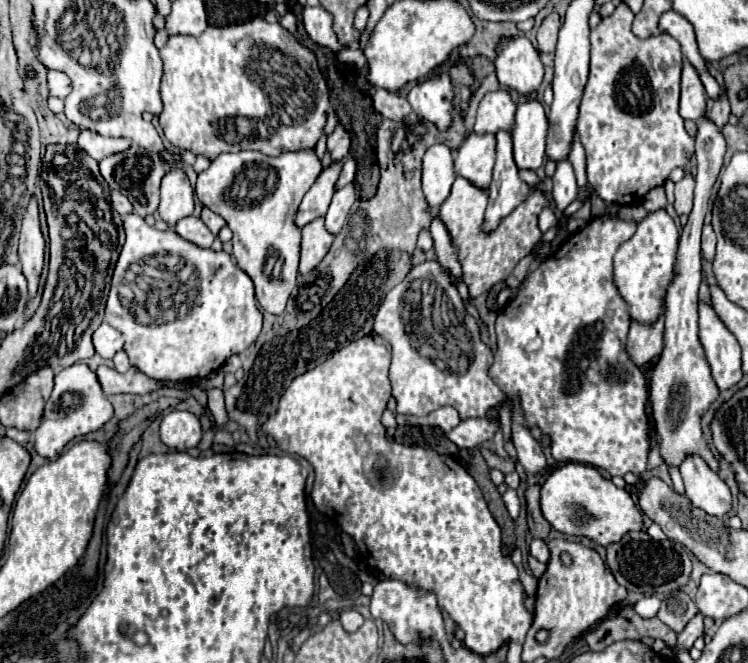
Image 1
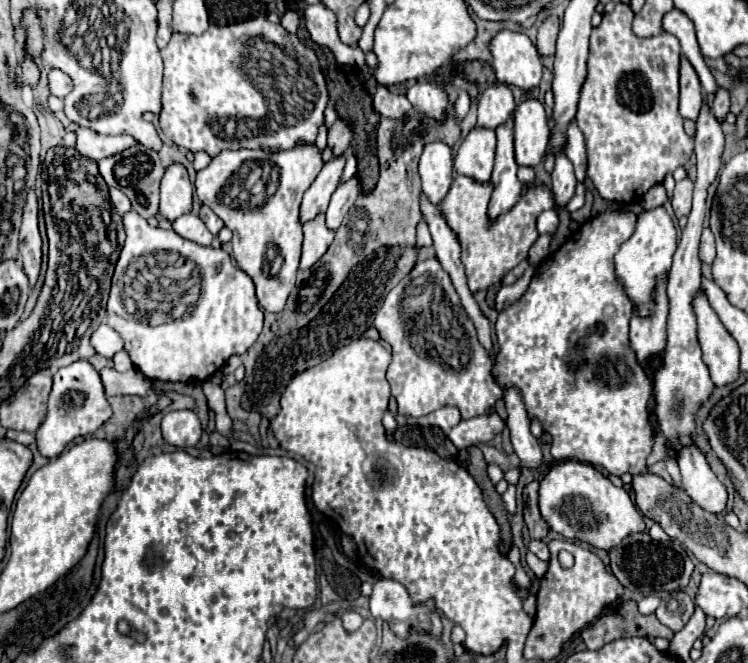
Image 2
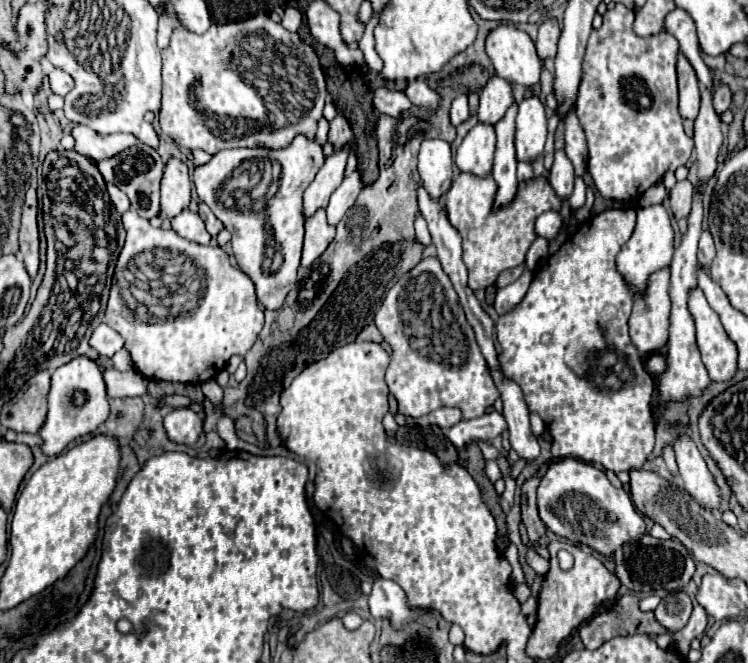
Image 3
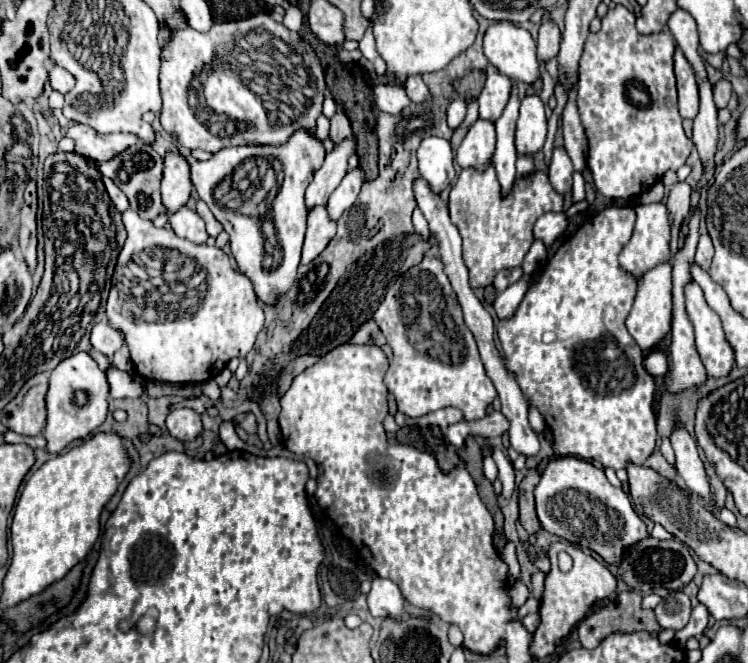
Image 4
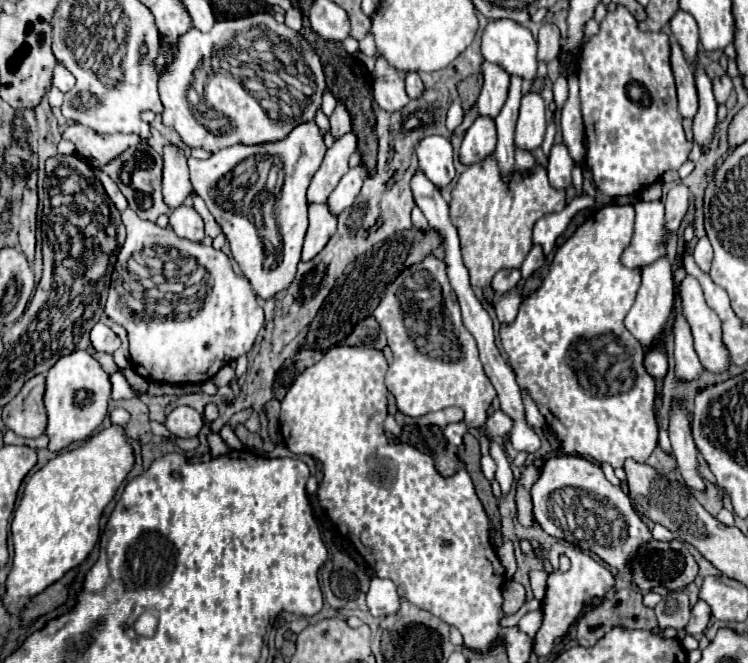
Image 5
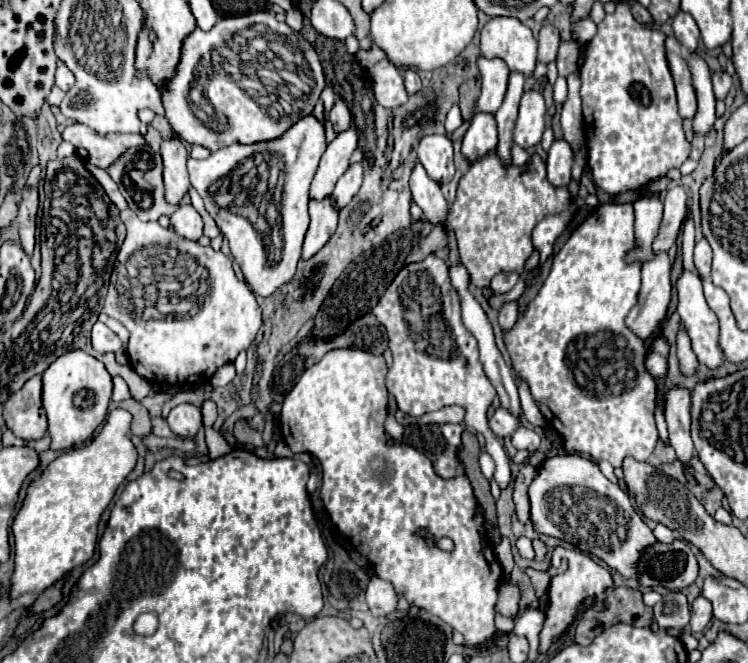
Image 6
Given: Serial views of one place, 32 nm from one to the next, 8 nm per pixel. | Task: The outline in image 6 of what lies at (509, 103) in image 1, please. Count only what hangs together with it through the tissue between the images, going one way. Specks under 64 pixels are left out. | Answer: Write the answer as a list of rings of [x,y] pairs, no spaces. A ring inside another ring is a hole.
[[[478,56],[478,72],[482,82],[482,92],[478,98],[480,112],[496,112],[504,100],[504,92],[508,86],[508,66],[502,58],[484,58]]]

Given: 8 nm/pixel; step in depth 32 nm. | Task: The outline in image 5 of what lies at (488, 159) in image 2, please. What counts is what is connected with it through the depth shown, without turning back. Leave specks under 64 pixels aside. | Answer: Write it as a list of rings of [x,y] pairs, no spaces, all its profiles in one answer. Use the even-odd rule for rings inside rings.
[[[478,116],[464,134],[460,146],[460,160],[464,164],[476,164],[490,156],[496,148],[496,124],[490,116]]]

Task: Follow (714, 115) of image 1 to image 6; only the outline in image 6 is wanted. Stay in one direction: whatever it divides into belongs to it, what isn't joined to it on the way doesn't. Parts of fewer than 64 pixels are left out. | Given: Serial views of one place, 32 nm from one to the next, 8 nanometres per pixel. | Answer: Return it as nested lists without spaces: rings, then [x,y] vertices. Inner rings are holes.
[[[716,70],[712,72],[712,84],[714,84],[714,94],[716,98],[726,98],[730,86],[732,86],[732,76],[726,70]]]

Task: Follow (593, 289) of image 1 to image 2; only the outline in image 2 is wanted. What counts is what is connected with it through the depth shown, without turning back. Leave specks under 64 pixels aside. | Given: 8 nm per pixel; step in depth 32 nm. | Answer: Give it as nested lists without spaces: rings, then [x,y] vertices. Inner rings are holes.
[[[608,210],[608,212],[602,212],[596,218],[588,220],[580,228],[580,232],[576,232],[566,244],[560,246],[558,252],[548,256],[548,260],[542,266],[538,266],[536,274],[532,276],[532,282],[530,282],[526,294],[514,306],[500,312],[500,316],[496,320],[496,336],[498,336],[500,352],[496,354],[496,364],[492,368],[492,374],[500,386],[520,388],[528,416],[538,418],[544,426],[544,432],[548,432],[552,436],[552,456],[556,460],[578,460],[578,462],[602,466],[616,476],[620,476],[624,472],[630,472],[630,474],[642,472],[646,468],[646,458],[654,446],[654,428],[650,424],[650,412],[648,412],[648,400],[652,396],[652,380],[648,378],[642,364],[638,362],[636,352],[630,348],[628,322],[632,316],[632,300],[626,296],[626,292],[624,292],[624,288],[616,276],[616,270],[614,270],[614,254],[632,236],[634,228],[636,228],[636,214],[634,212],[626,212],[626,210],[610,212]]]

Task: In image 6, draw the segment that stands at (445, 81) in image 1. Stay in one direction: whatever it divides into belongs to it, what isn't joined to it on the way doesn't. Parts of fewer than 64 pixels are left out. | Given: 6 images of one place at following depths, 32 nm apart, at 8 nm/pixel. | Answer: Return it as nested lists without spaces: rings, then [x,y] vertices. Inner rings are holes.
[[[406,70],[404,72],[404,86],[406,90],[412,94],[412,92],[418,92],[420,90],[420,76],[416,74],[416,70]]]

